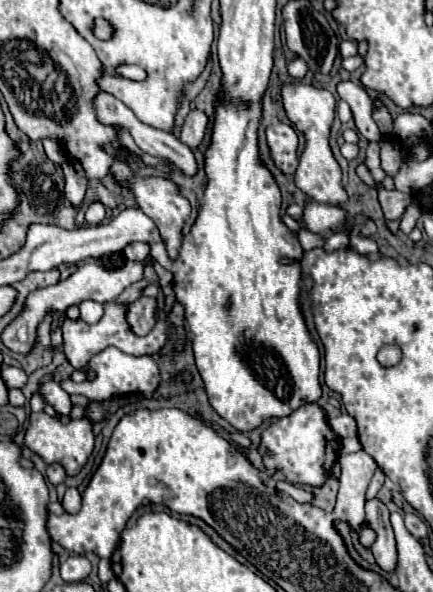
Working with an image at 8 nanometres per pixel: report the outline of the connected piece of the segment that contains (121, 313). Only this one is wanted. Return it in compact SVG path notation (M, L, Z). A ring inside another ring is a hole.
M112 300L112 302L108 302L104 306L104 316L96 324L86 324L80 318L78 320L72 320L68 316L64 318L64 324L62 324L62 334L64 334L62 350L64 350L66 358L68 358L68 362L76 370L86 368L90 364L90 358L96 356L98 352L102 352L106 346L116 346L118 350L122 350L122 352L126 352L130 356L152 356L152 354L160 354L164 350L166 342L172 340L176 352L184 350L188 330L184 328L184 306L178 300L174 302L172 308L168 308L168 312L160 312L160 308L156 310L156 324L146 336L136 336L132 332L132 328L126 322L126 310L128 310L128 304ZM168 326L172 328L172 334L168 334Z

